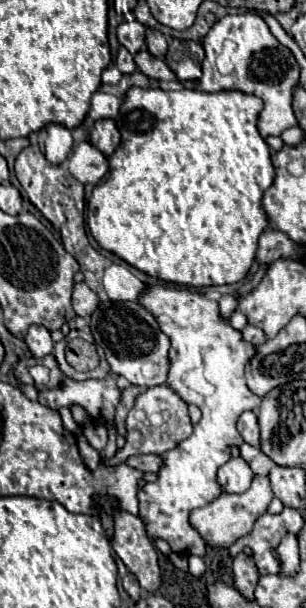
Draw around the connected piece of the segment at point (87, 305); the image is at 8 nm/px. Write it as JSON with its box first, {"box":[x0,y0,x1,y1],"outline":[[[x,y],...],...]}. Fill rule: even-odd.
{"box":[73,282,99,318],"outline":[[[77,282],[73,290],[73,310],[77,312],[77,316],[89,318],[97,306],[99,306],[97,294],[85,282]]]}

